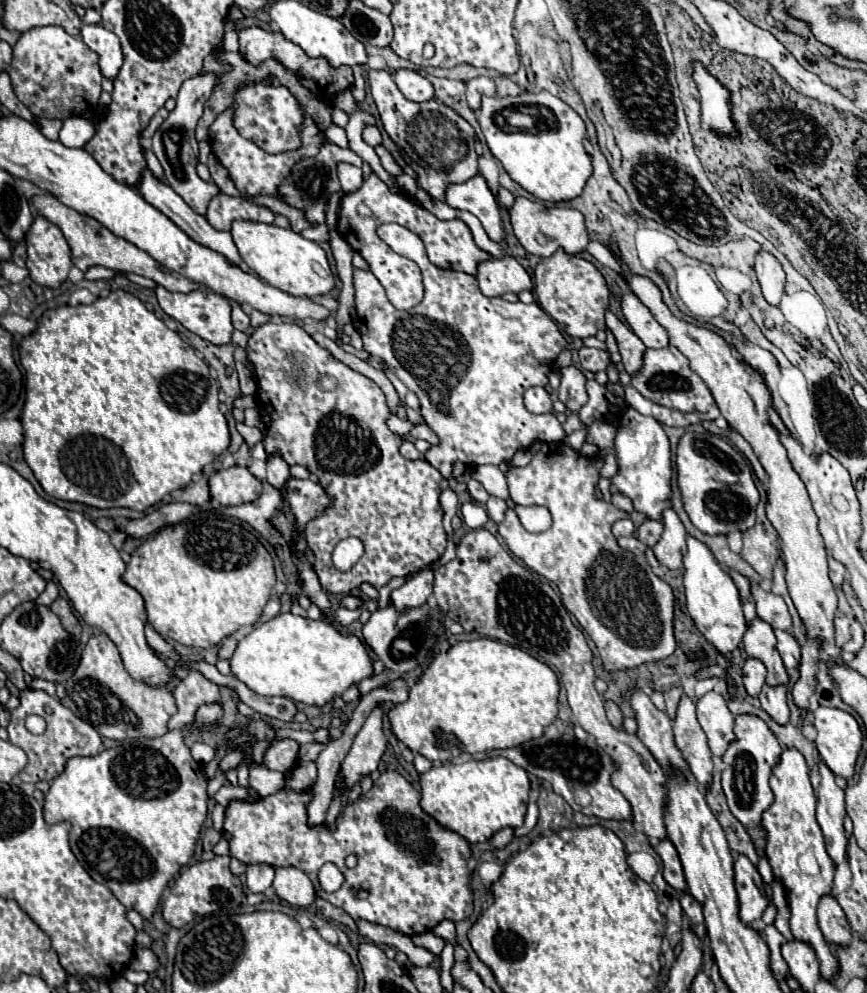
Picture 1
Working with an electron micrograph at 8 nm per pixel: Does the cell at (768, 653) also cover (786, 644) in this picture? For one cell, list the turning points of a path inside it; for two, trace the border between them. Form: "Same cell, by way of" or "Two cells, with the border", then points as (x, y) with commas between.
Two cells, with the border (774, 629), (777, 650), (779, 651), (781, 658), (783, 659), (783, 664), (785, 665), (786, 671), (788, 671), (790, 675)

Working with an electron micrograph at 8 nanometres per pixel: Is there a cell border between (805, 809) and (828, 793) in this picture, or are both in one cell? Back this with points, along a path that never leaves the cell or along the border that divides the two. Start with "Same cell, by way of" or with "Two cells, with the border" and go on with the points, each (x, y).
Two cells, with the border (815, 789), (818, 800), (816, 819), (824, 834), (827, 854), (829, 854), (829, 858), (831, 858), (836, 866)

